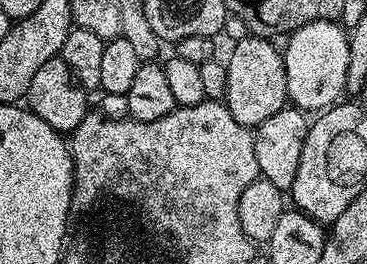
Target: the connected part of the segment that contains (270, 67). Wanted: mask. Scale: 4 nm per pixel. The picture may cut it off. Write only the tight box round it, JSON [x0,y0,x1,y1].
[224,34,287,128]

